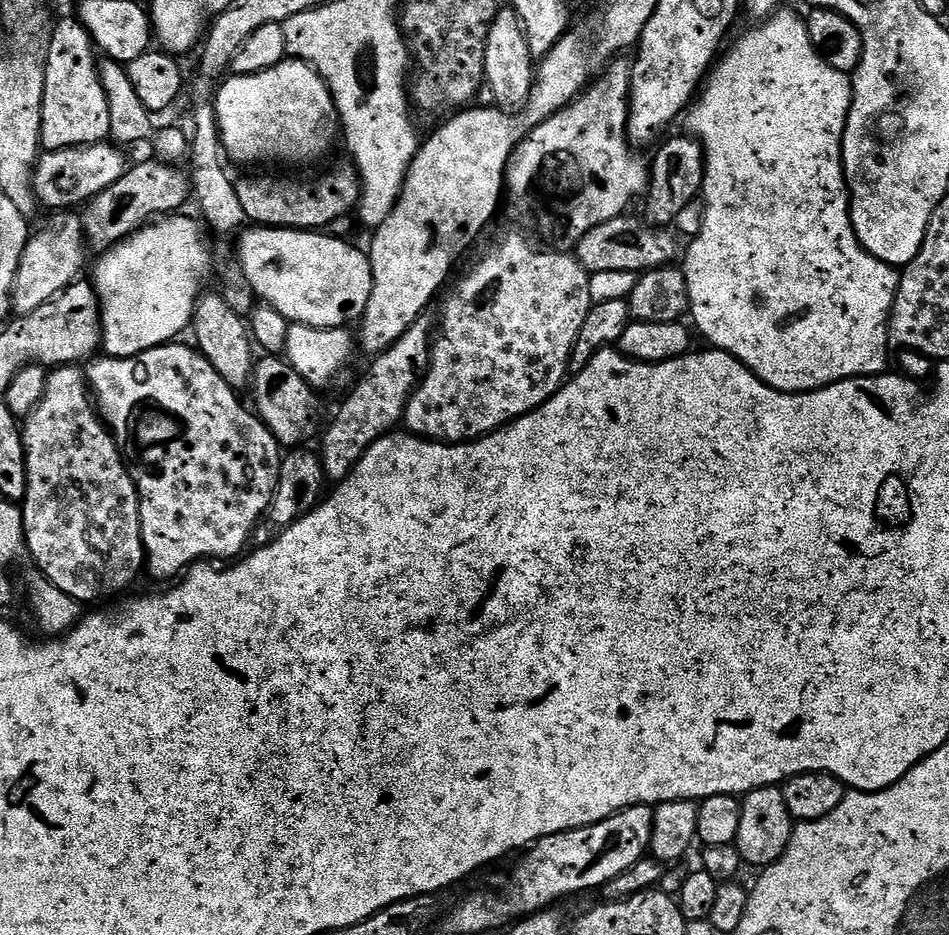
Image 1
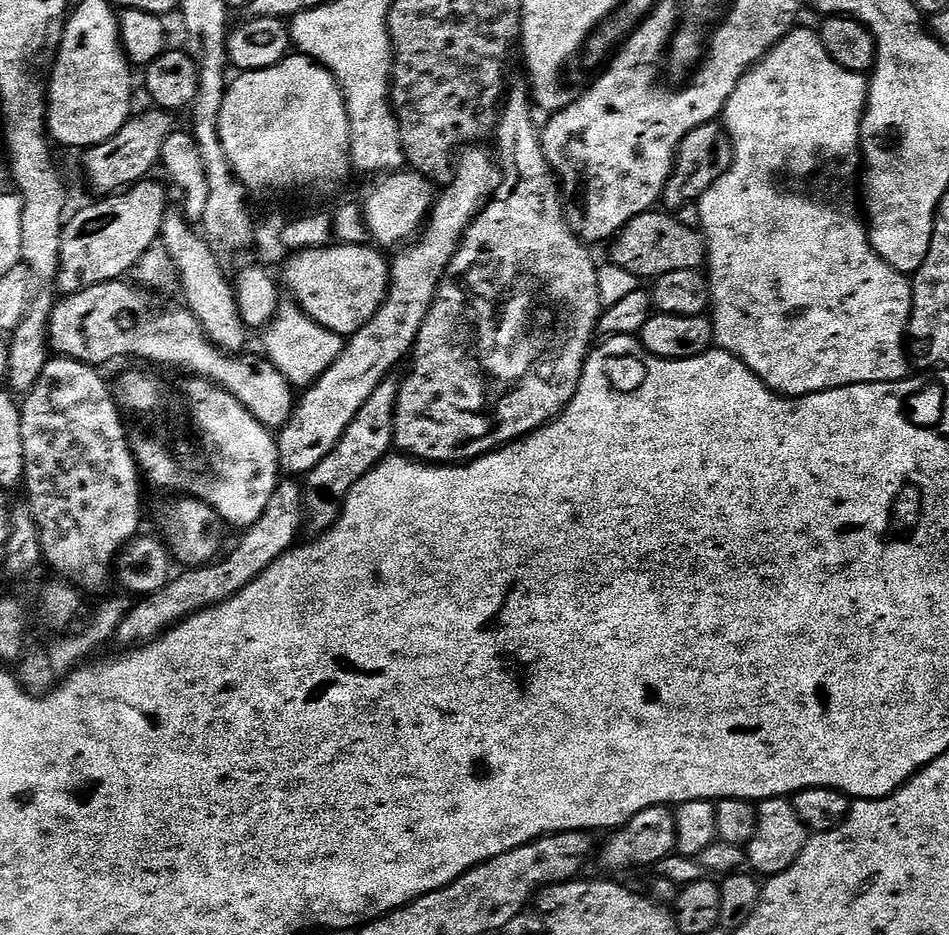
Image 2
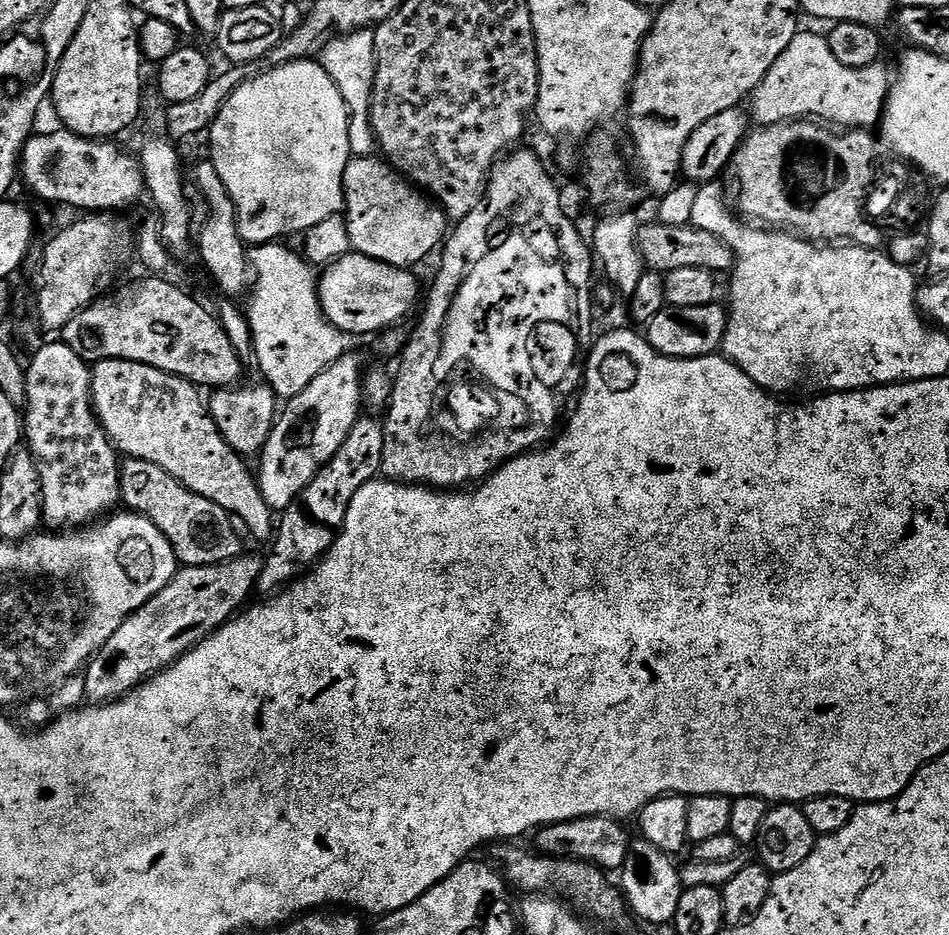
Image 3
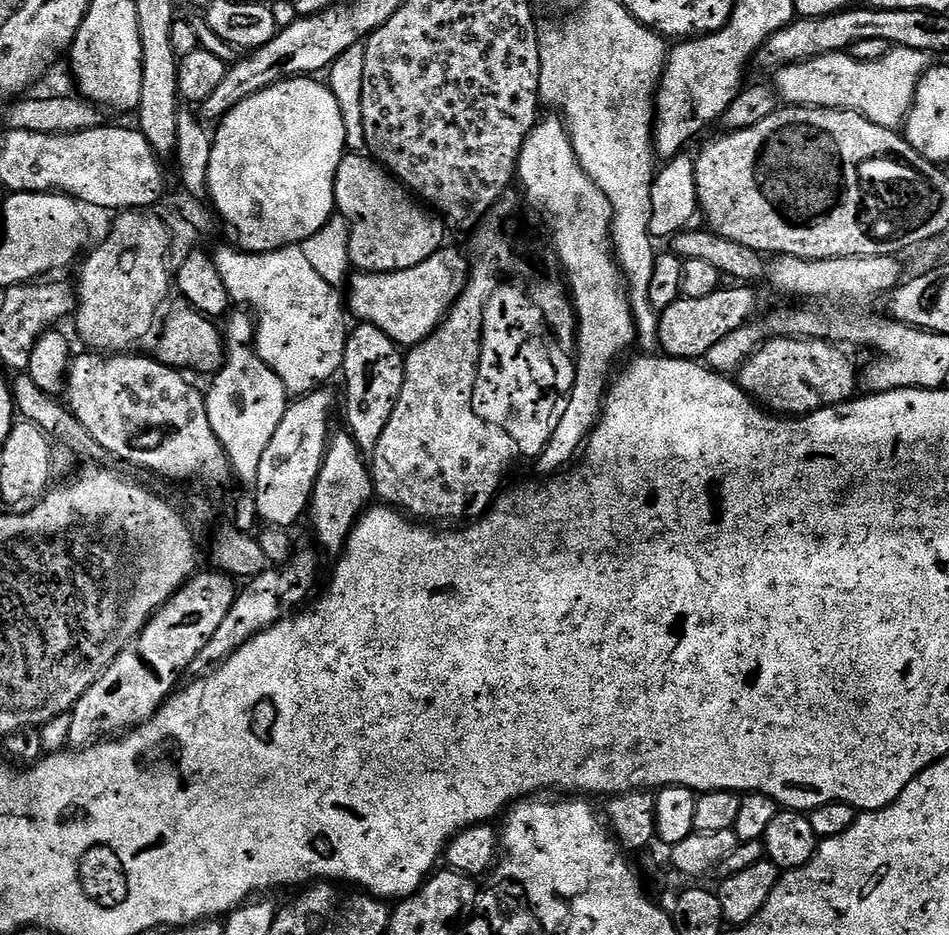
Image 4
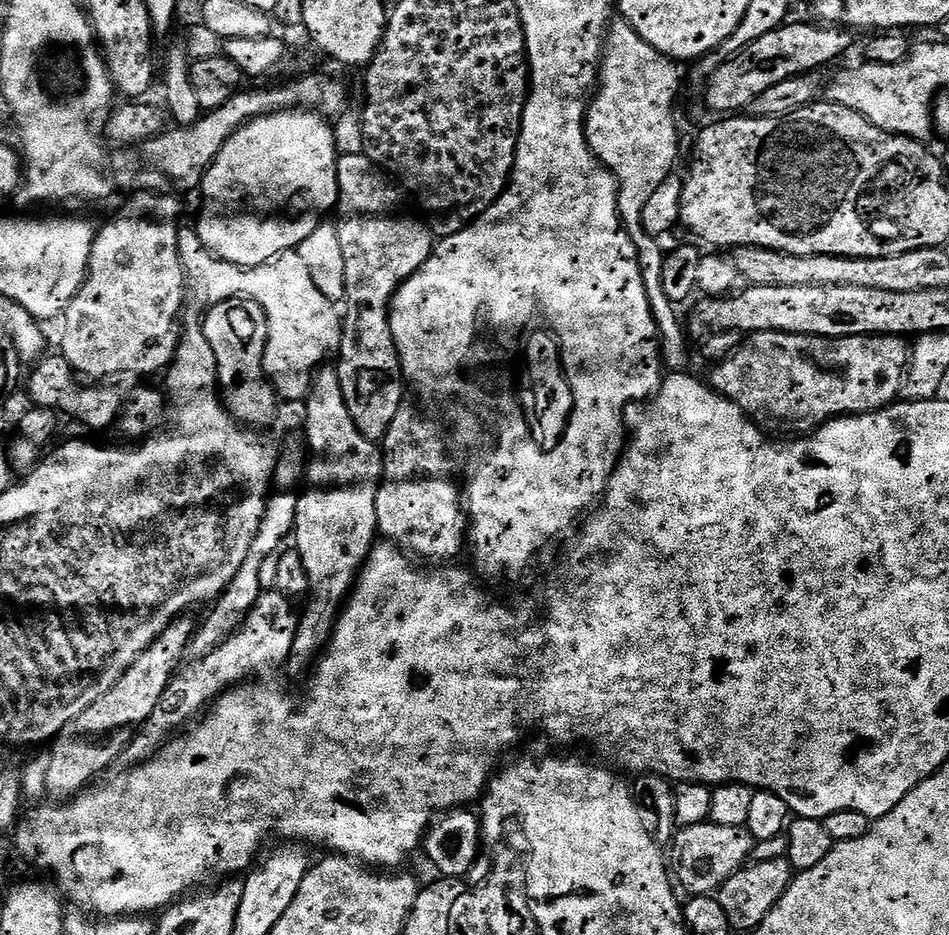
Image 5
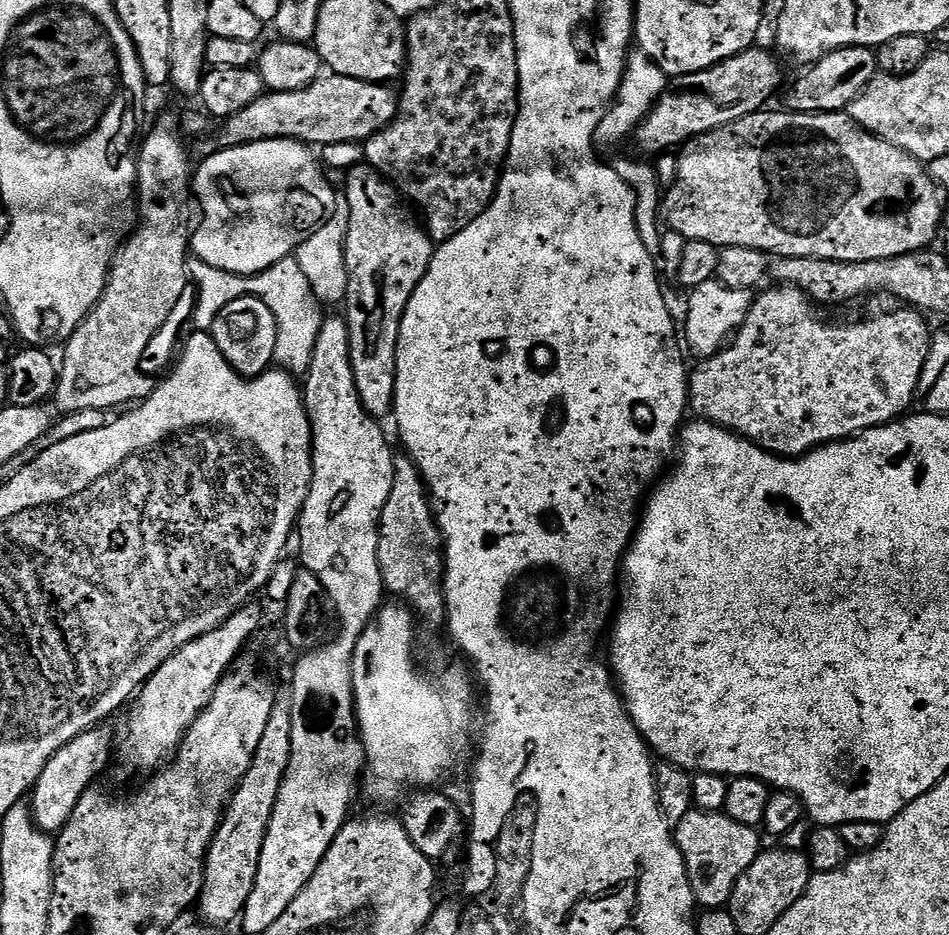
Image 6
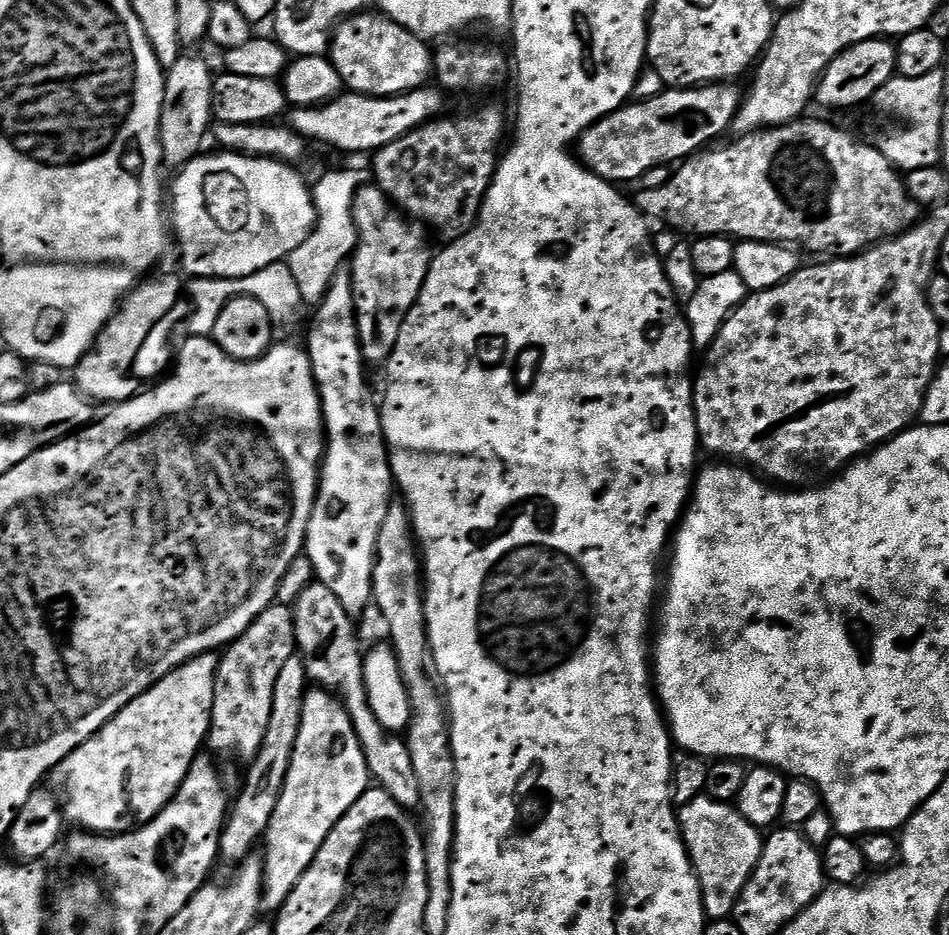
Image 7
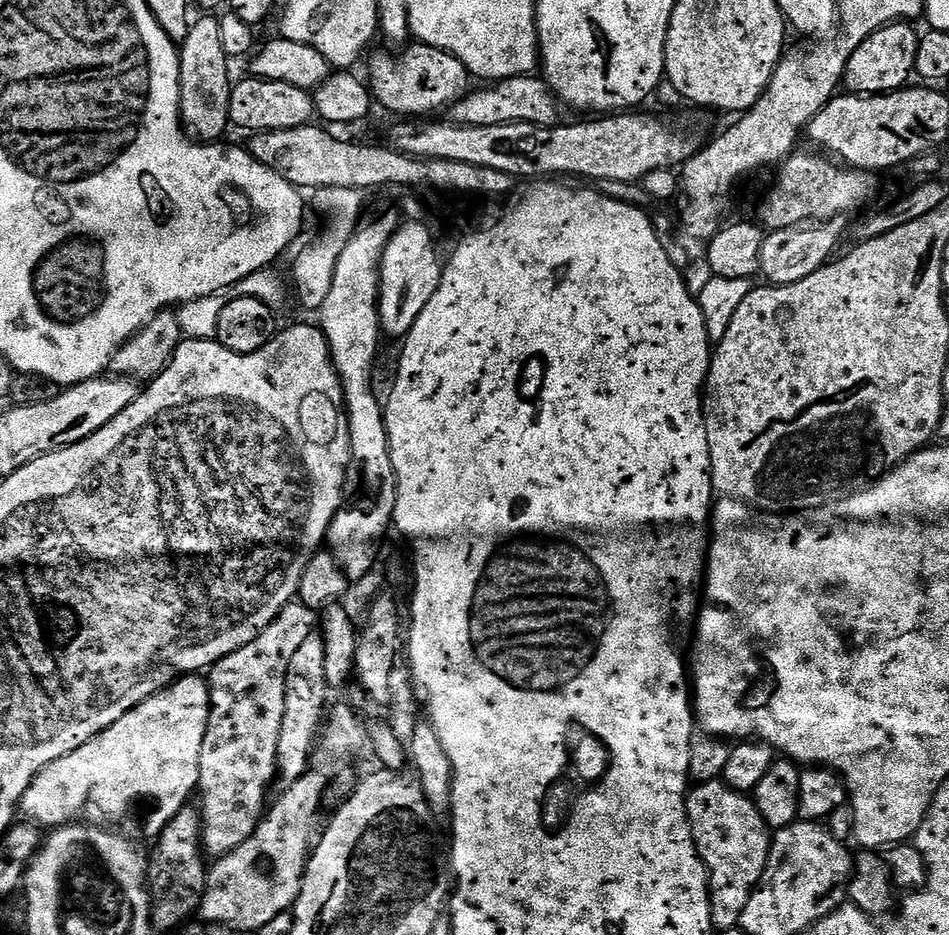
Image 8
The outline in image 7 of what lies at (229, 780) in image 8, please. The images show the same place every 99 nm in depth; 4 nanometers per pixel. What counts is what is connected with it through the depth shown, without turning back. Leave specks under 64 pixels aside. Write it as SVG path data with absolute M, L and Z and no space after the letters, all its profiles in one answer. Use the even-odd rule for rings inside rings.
M273 602L265 612L258 614L255 622L234 643L227 645L223 655L219 657L216 665L210 748L212 744L213 753L221 752L224 756L233 756L236 760L251 762L262 746L262 738L266 738L266 726L270 726L270 710L274 702L274 682L278 682L278 674L282 671L282 666L286 666L286 661L291 656L297 655L291 607Z

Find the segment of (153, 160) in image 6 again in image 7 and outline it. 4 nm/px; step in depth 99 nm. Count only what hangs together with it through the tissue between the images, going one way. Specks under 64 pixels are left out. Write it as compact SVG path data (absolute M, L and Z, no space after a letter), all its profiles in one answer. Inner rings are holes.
M182 54L164 78L164 109L160 119L160 150L165 165L183 166L201 155L204 139L210 136L214 124L214 72L200 56ZM149 275L140 281L123 300L115 314L108 319L106 327L100 331L92 350L87 352L74 369L74 383L83 396L93 402L109 400L115 406L133 396L140 395L143 380L156 382L174 367L174 356L160 348L153 356L148 356L140 364L140 355L148 344L148 339L156 332L156 327L171 314L180 300L180 280L176 276Z

